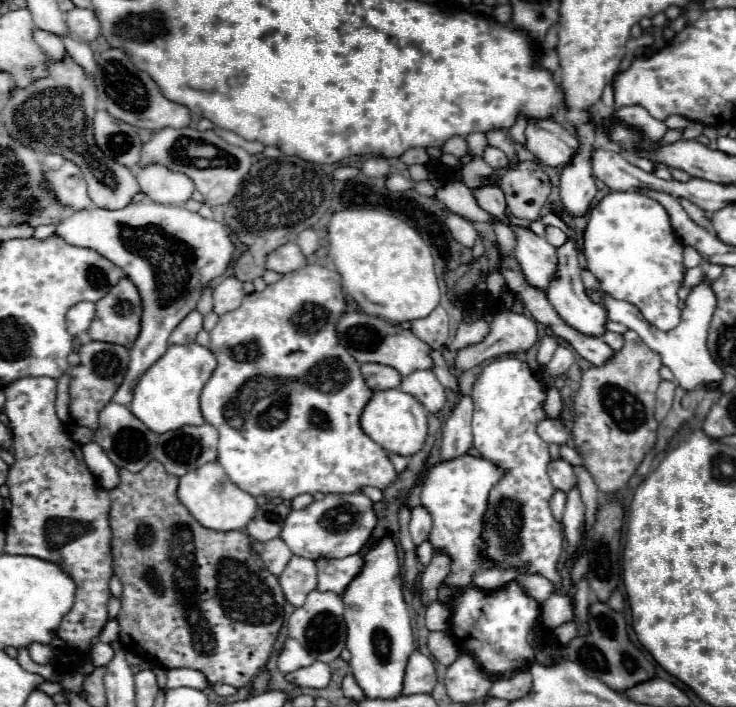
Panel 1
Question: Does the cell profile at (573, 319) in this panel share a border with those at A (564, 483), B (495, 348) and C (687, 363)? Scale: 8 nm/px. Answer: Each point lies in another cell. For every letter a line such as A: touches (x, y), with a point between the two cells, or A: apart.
A: apart
B: apart
C: touches (596, 303)

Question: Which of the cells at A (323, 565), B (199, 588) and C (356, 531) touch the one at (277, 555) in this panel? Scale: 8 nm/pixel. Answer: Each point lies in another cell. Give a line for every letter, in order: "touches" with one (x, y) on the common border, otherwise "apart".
A: apart
B: touches (265, 566)
C: touches (286, 544)

